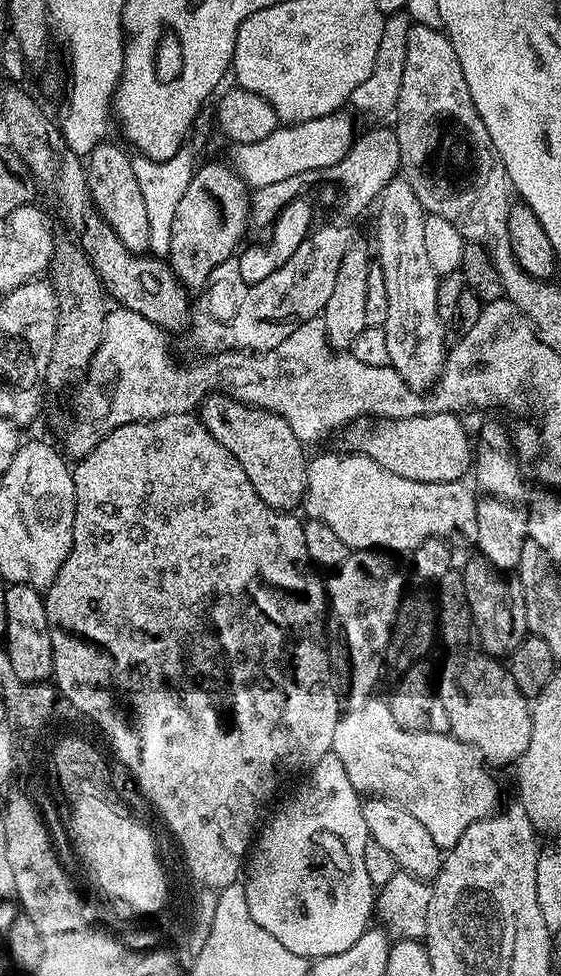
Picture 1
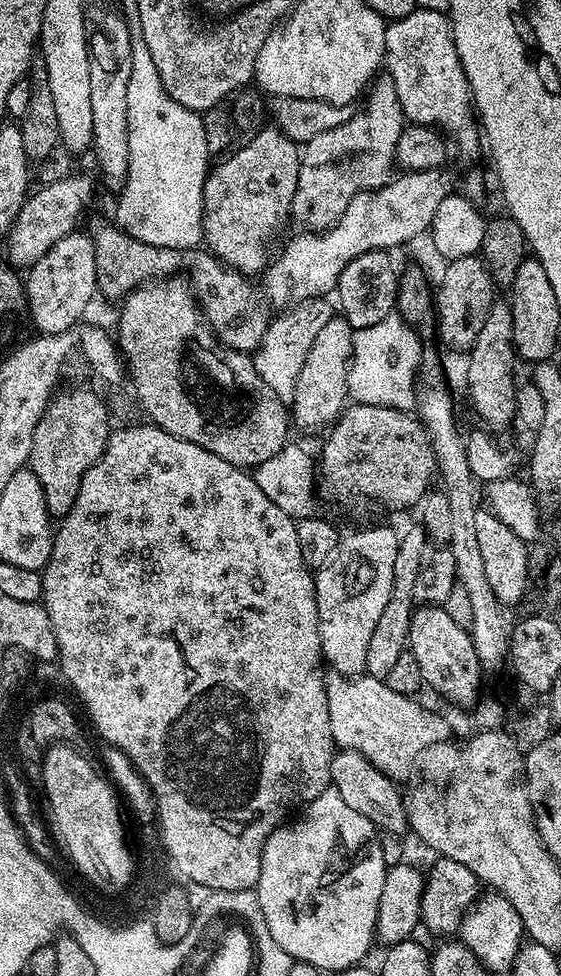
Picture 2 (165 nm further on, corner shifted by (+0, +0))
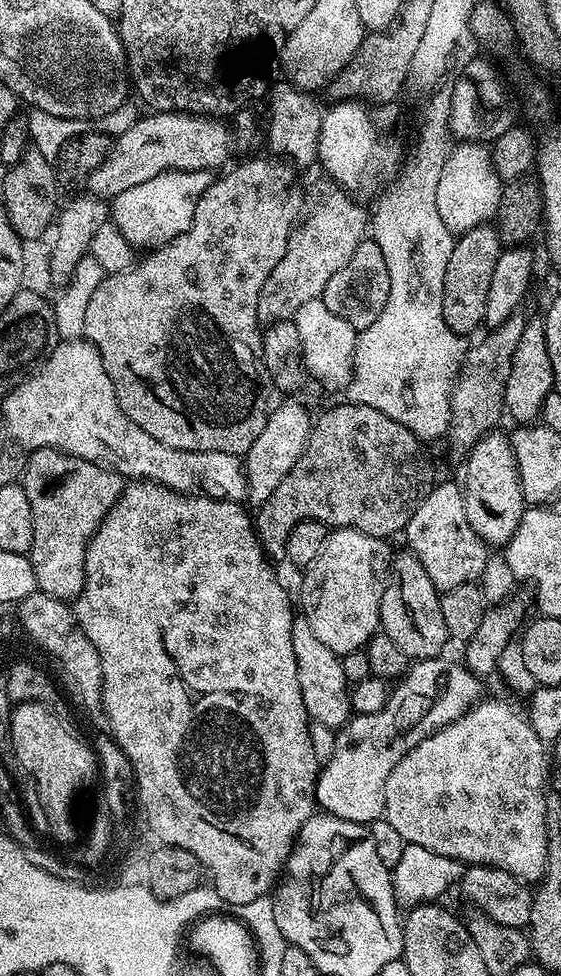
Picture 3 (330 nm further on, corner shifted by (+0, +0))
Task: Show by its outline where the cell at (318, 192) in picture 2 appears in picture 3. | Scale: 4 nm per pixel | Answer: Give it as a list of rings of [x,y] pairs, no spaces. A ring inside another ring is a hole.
[[[339,184],[328,185],[316,196],[316,201],[303,213],[302,219],[292,230],[292,237],[286,246],[286,254],[274,266],[266,286],[262,286],[258,298],[258,313],[265,321],[291,320],[302,302],[319,300],[326,290],[326,282],[350,262],[350,254],[366,239],[370,228],[370,212],[355,204],[353,197]]]

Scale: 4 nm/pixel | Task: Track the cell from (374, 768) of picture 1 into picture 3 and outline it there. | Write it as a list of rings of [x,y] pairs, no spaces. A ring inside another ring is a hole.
[[[303,614],[292,621],[294,658],[298,664],[298,686],[311,722],[322,722],[322,726],[338,730],[353,715],[350,681],[344,673],[344,662],[330,646],[326,646],[310,630]]]

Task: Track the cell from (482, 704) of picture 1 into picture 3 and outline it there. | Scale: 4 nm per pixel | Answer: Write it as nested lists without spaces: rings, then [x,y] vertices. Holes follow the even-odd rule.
[[[401,550],[397,556],[395,553],[388,561],[388,577],[380,607],[380,628],[383,635],[394,638],[398,650],[402,650],[402,654],[406,654],[412,662],[439,657],[444,643],[449,643],[440,593],[436,591],[434,582],[430,582],[430,574],[422,570],[422,562],[418,562],[418,558],[407,550]]]

